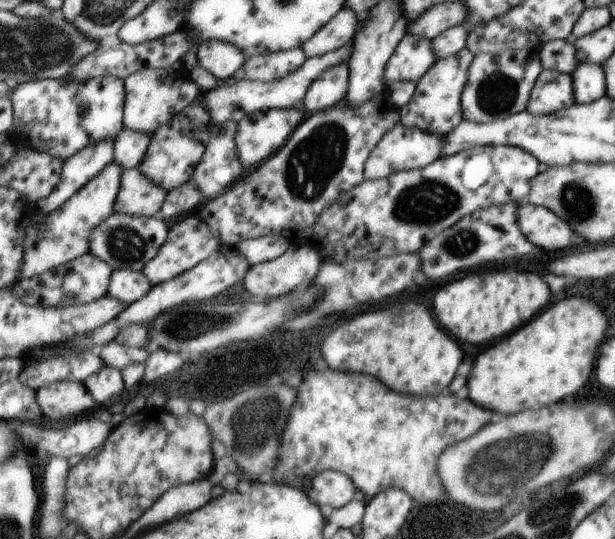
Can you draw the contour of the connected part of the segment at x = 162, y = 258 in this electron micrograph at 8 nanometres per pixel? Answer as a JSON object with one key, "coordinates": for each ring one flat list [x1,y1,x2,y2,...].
{"coordinates":[[193,215,175,222,167,229,166,242,159,247,158,254,141,268,143,276,146,276,153,286,165,283,213,255,213,252,217,250,217,240,215,236,211,236,212,232,207,230,207,227,197,218,193,218]]}

